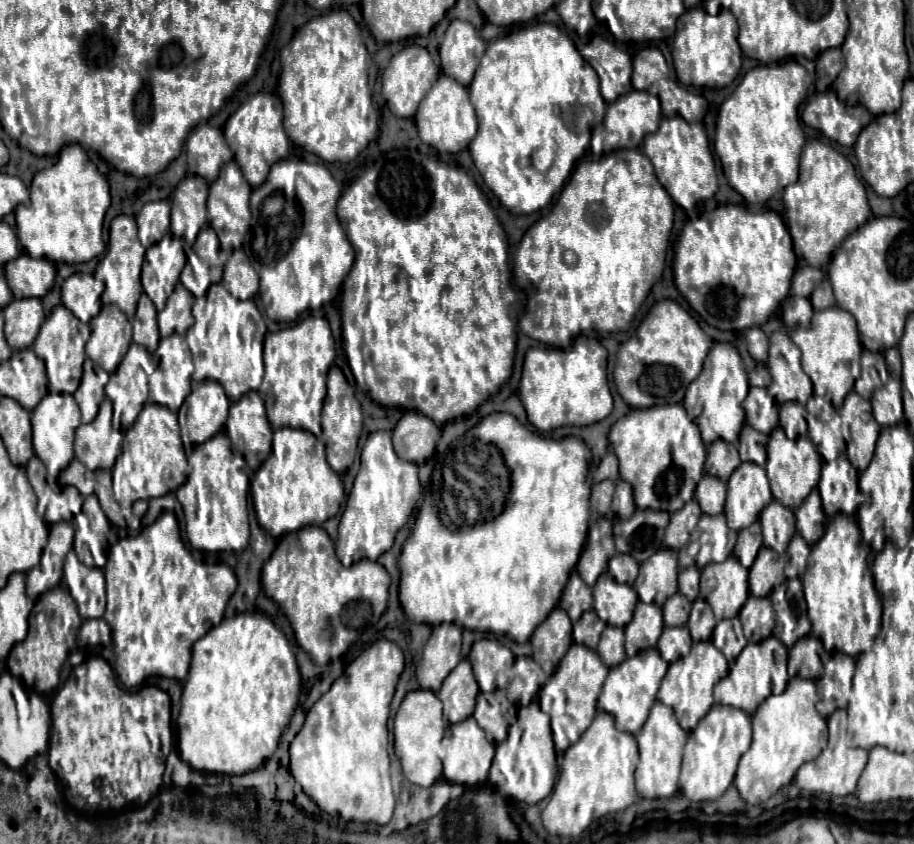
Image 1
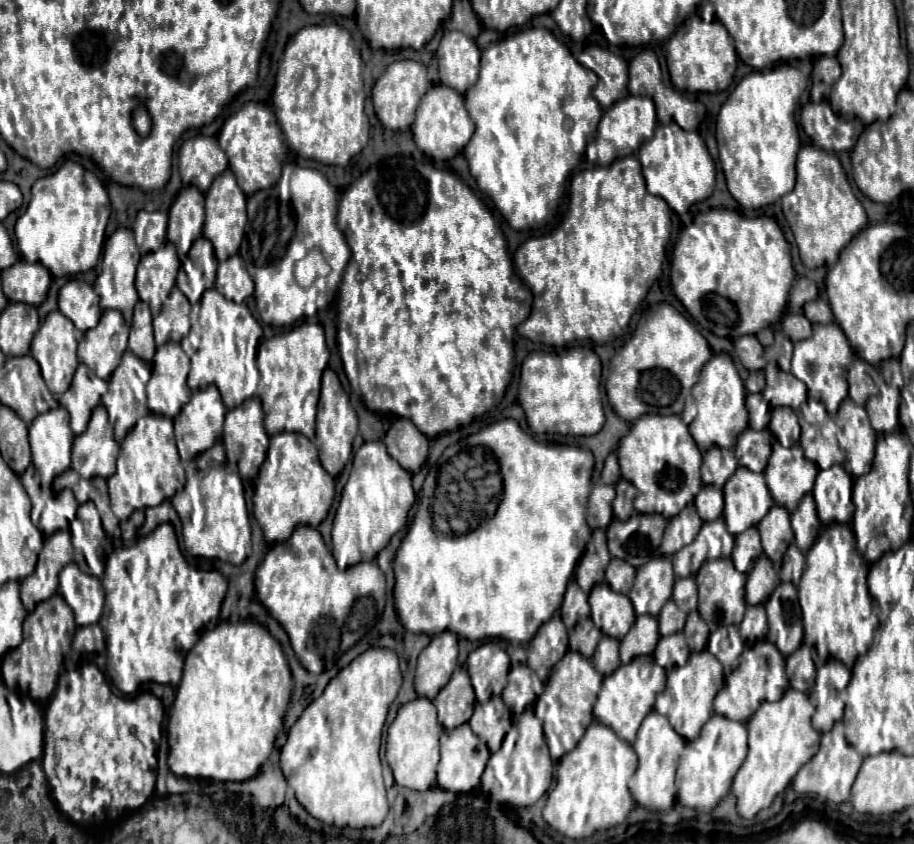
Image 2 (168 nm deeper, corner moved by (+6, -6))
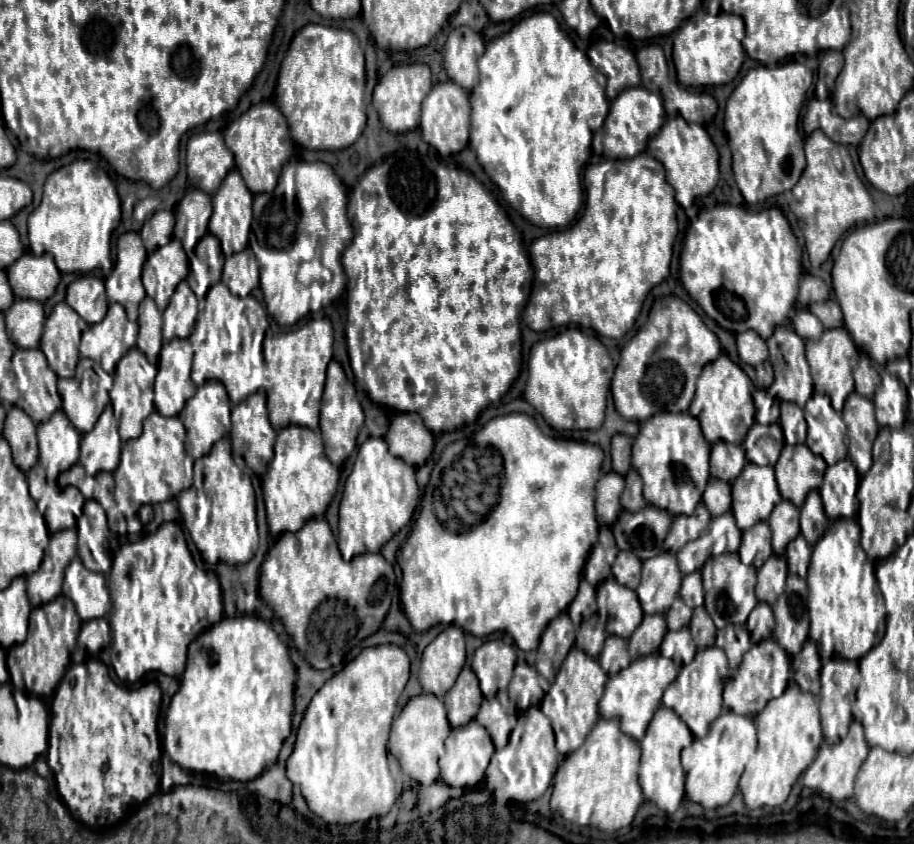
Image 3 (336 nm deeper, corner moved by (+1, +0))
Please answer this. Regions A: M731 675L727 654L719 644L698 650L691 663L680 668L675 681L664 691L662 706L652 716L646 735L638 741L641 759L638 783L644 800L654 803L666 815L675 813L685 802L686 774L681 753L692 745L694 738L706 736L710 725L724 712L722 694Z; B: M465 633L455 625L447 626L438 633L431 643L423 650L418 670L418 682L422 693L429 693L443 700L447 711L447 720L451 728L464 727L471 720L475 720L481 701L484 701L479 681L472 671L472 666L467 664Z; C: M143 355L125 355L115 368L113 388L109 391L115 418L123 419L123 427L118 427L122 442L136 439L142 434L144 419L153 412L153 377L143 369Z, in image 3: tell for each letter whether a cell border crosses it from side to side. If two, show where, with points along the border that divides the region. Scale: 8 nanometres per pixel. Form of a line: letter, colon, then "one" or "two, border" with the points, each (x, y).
A: two, border (662, 706), (670, 708), (683, 721), (694, 737)
B: two, border (467, 664), (459, 671), (453, 685), (442, 697), (443, 699)
C: one

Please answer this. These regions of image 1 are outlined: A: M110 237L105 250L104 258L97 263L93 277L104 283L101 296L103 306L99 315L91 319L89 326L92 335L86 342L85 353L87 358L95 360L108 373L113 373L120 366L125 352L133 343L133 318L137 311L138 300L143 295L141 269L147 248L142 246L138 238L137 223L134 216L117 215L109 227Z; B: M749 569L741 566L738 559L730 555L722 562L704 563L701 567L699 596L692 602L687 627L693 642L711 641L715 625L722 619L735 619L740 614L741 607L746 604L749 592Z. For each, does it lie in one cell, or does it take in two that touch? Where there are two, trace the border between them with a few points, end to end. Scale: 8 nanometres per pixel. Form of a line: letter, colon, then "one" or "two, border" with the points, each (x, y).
A: two, border (103, 305), (108, 303), (115, 304), (131, 321)
B: two, border (698, 596), (711, 608), (717, 621)

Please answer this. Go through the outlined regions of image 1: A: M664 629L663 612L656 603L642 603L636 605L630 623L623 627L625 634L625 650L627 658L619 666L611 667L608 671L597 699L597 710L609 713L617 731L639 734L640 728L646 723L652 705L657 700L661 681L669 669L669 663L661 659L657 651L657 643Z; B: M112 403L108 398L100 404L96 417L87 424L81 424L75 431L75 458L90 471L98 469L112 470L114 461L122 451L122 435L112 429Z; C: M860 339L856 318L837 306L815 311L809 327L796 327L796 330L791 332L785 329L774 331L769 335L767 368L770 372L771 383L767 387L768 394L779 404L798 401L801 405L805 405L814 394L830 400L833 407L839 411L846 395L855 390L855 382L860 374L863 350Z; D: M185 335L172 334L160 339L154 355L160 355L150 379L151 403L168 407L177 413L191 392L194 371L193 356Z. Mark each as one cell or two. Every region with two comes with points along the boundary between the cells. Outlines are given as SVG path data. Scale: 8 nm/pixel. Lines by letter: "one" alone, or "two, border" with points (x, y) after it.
A: two, border (656, 648), (641, 649), (636, 654), (627, 658)
B: one
C: two, border (789, 332), (788, 336), (797, 346), (800, 353), (800, 366), (811, 380), (813, 393)
D: one

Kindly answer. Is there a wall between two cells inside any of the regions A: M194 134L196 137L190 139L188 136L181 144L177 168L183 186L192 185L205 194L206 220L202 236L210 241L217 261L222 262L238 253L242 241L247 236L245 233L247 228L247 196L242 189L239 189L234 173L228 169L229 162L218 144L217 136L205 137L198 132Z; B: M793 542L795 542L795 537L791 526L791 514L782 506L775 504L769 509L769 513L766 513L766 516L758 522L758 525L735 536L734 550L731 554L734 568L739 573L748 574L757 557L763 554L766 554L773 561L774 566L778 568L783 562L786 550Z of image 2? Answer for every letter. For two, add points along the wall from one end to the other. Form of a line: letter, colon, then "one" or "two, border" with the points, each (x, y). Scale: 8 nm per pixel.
A: two, border (227, 169), (213, 179), (205, 193)
B: two, border (755, 526), (760, 540), (763, 553)

